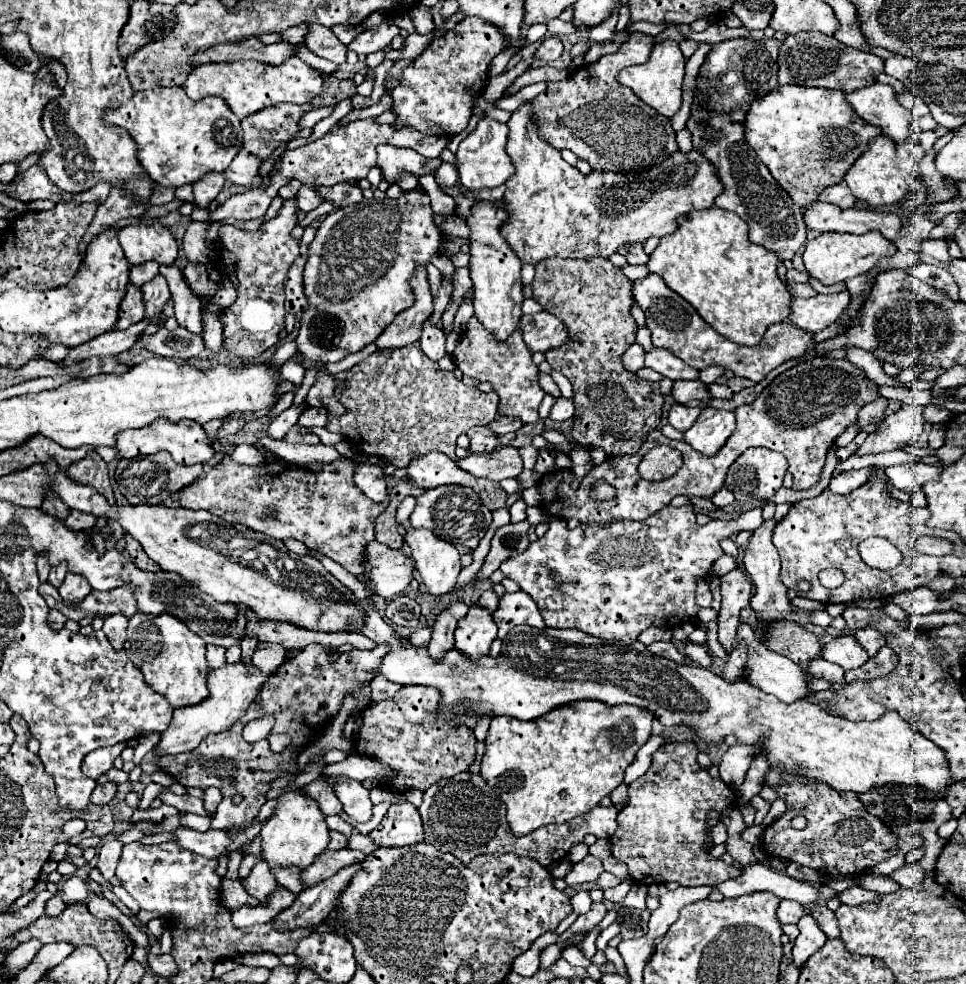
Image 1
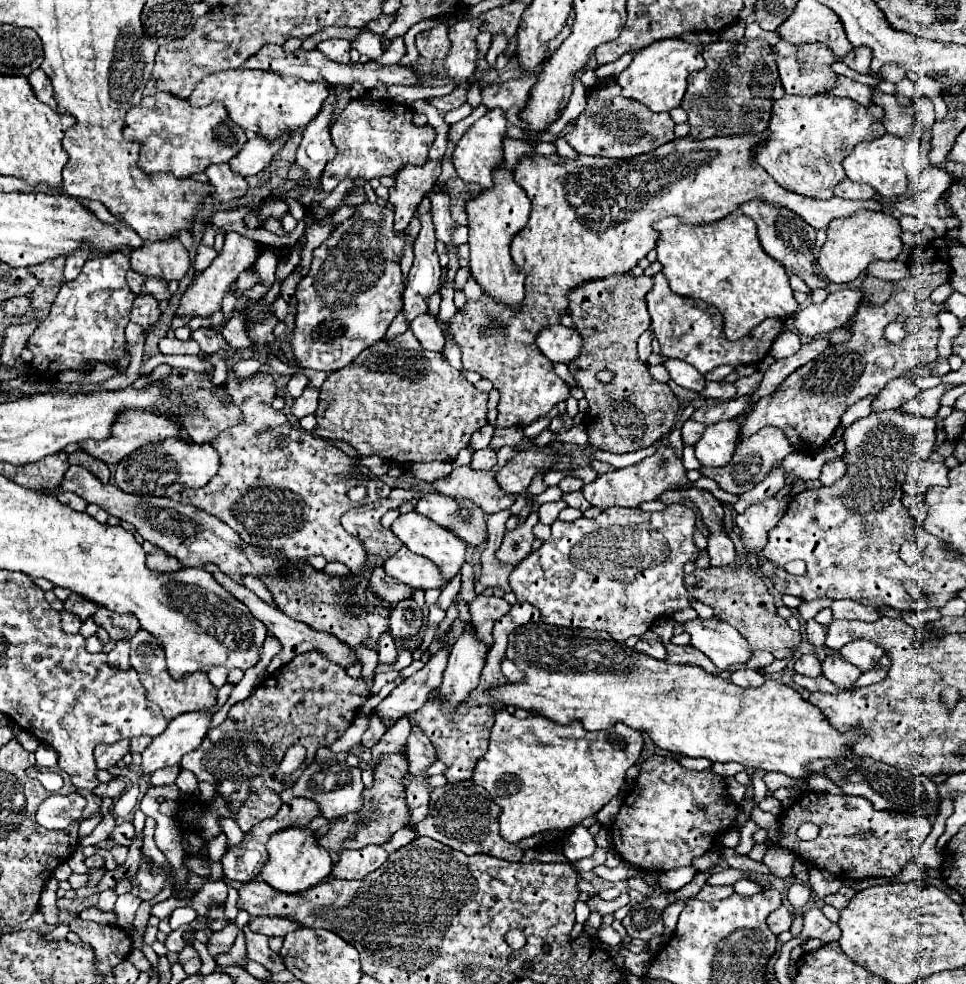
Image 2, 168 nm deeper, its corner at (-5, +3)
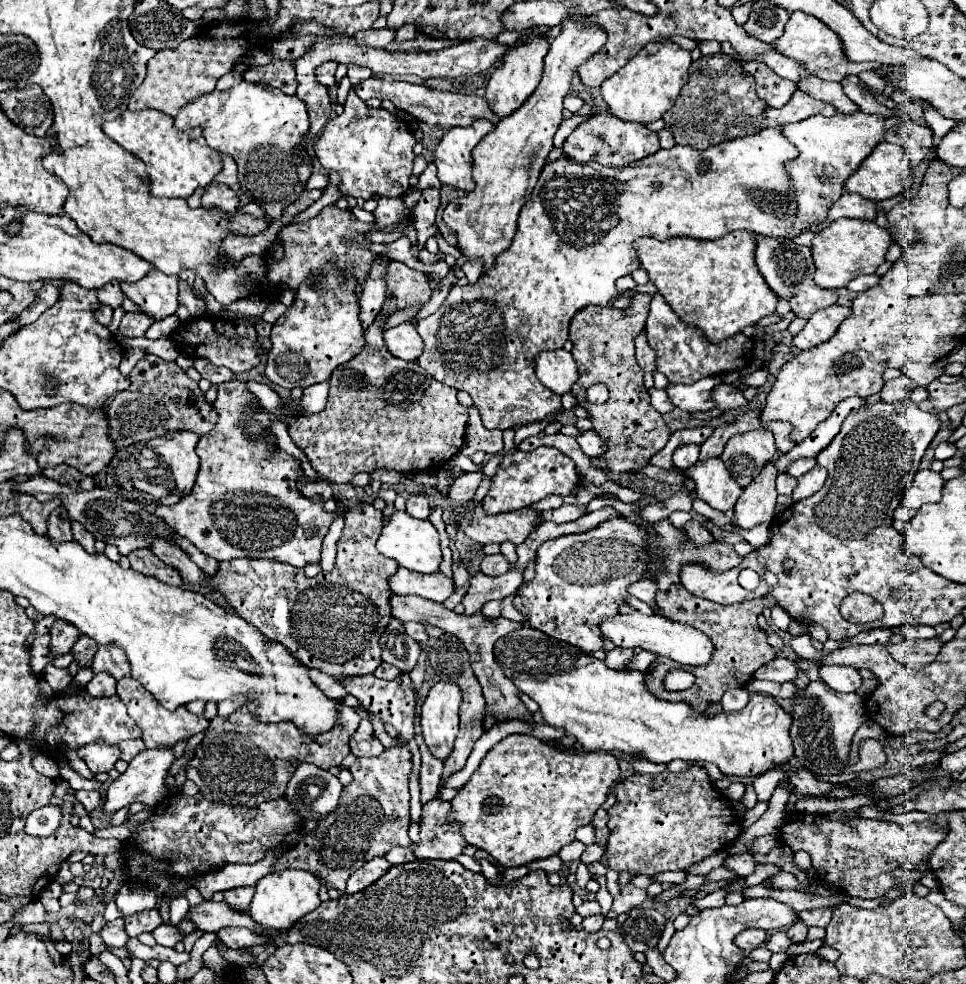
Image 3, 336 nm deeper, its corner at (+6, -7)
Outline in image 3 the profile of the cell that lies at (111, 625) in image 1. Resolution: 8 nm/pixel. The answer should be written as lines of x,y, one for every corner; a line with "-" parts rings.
100,672
86,684
86,688
90,696
112,696
116,694
116,680
108,672

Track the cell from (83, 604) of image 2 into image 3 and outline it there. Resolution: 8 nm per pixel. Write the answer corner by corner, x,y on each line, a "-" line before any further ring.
56,620
56,624
50,630
50,636
52,636
50,640
52,654
60,656
70,652
72,644
76,644
76,640
80,638
80,632
72,624
66,624
66,620

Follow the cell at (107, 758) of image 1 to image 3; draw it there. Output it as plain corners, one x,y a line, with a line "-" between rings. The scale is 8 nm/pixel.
88,744
78,750
78,756
88,764
94,774
100,774
114,768
116,760
120,758
120,748
110,744

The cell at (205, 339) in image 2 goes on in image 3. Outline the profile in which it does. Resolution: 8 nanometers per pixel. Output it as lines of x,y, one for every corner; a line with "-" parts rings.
196,360
196,364
194,364
194,368
202,374
202,378
206,378
206,380
210,380
214,386
218,386
218,384
224,384
224,382
228,382
228,380
232,380
232,370
228,370
228,368
224,368
224,366
214,366
214,364
208,364
208,360

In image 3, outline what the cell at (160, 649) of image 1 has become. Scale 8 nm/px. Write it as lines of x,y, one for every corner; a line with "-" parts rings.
122,678
118,682
118,690
116,692
124,700
124,704
128,706
128,716
140,726
142,740
144,740
146,748
174,746
178,740
190,738
190,736
194,736
194,734
198,734
198,732
208,728
208,720
192,714
186,706
180,706
176,710
166,710
164,706
160,706
160,702
134,678

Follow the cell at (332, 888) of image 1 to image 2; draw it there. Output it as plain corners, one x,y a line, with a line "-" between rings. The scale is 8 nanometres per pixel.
259,916
259,918
249,920
249,928
253,932
259,932
259,934
265,934
265,936
271,938
271,936
287,936
289,932
295,932
301,926
297,922
293,922
293,920
287,920
287,918

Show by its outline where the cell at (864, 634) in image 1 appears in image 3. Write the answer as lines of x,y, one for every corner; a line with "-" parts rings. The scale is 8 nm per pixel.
822,666
820,678
838,692
856,692
862,684
862,676
854,666

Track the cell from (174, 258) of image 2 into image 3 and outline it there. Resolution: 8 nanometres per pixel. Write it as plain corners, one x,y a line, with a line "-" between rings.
152,268
138,282
122,282
120,288
154,320
162,320
178,308
178,276
166,276
158,268

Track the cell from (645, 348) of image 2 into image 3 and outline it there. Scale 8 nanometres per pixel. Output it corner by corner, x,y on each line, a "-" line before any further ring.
638,334
638,336
636,336
636,362
638,362
638,366
640,366
644,372
654,372
654,370
656,370
654,358
656,358
656,356
654,356
652,348
648,346
646,336
644,336
644,334

